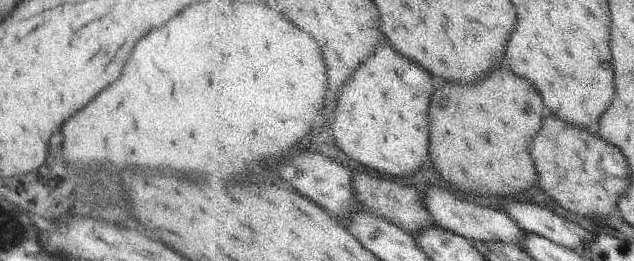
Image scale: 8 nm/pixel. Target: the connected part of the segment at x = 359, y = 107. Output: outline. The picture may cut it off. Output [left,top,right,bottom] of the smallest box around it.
[334,40,436,179]

